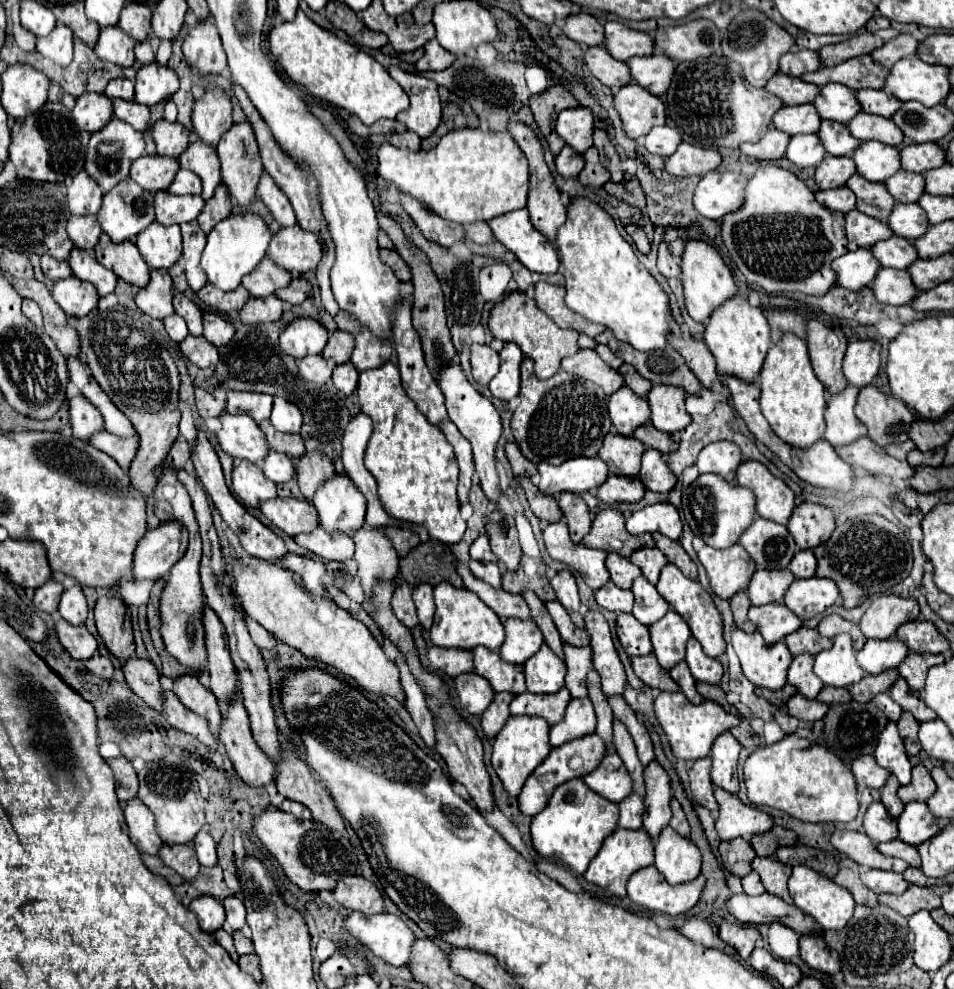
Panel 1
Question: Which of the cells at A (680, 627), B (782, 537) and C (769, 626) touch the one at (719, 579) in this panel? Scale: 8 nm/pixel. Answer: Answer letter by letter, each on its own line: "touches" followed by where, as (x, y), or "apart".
A: apart
B: touches (748, 554)
C: apart

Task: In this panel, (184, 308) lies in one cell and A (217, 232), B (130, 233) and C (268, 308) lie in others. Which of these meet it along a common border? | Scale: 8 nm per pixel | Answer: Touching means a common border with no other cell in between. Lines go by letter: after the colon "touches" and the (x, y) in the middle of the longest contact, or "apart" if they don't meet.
A: apart
B: apart
C: apart

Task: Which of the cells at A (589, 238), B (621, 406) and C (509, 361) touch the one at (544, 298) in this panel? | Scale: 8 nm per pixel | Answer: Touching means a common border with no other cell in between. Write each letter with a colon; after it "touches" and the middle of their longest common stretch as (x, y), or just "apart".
A: touches (578, 313)
B: apart
C: apart

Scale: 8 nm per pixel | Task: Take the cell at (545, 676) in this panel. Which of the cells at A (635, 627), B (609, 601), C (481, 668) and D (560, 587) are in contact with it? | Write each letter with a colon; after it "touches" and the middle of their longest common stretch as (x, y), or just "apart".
A: apart
B: apart
C: touches (524, 678)
D: apart

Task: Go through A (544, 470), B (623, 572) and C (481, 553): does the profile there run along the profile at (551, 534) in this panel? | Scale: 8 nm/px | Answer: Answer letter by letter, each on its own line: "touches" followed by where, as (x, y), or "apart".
A: apart
B: touches (606, 567)
C: apart

